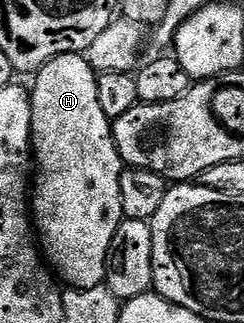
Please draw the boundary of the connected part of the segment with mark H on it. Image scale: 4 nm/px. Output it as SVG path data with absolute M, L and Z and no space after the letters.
M72 52L66 56L56 56L50 64L46 64L40 72L36 73L37 85L32 85L31 95L33 98L33 143L31 145L32 155L35 157L35 164L41 167L41 177L35 180L35 195L31 200L31 220L35 225L36 235L39 237L39 248L47 261L48 267L58 277L65 276L70 289L89 288L100 285L105 278L105 259L107 250L111 246L111 238L115 238L115 230L120 226L123 219L121 215L121 199L119 198L119 178L123 171L121 155L113 141L113 125L103 114L99 106L99 90L97 89L98 73L94 72L84 55Z

